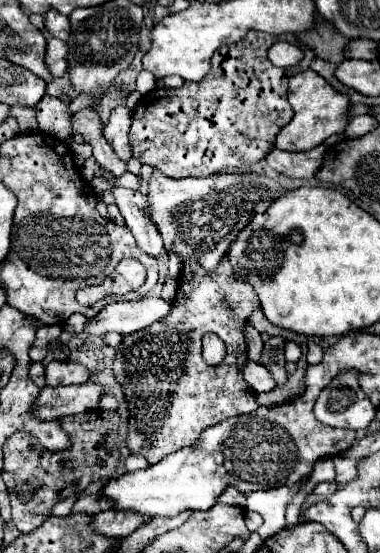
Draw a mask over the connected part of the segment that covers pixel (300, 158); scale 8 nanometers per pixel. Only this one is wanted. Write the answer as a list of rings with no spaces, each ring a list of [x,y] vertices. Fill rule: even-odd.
[[[315,146],[313,150],[307,152],[285,152],[285,150],[277,150],[273,148],[267,156],[265,162],[291,178],[313,178],[317,174],[317,168],[321,168],[323,164],[323,156],[325,156],[327,146]]]

